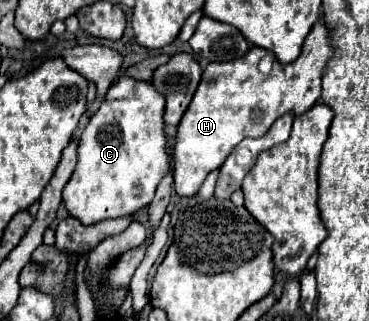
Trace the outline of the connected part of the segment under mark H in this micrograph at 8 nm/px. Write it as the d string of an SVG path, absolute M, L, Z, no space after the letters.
M323 18L305 38L303 52L295 62L279 64L275 60L273 70L269 74L261 74L257 64L263 54L263 48L253 46L239 60L211 62L203 70L195 98L191 100L187 114L179 120L175 144L171 148L173 186L179 196L193 196L201 188L207 174L221 168L225 158L243 138L261 138L279 116L291 110L295 114L303 114L319 100L321 72L325 62L331 58L329 30Z

